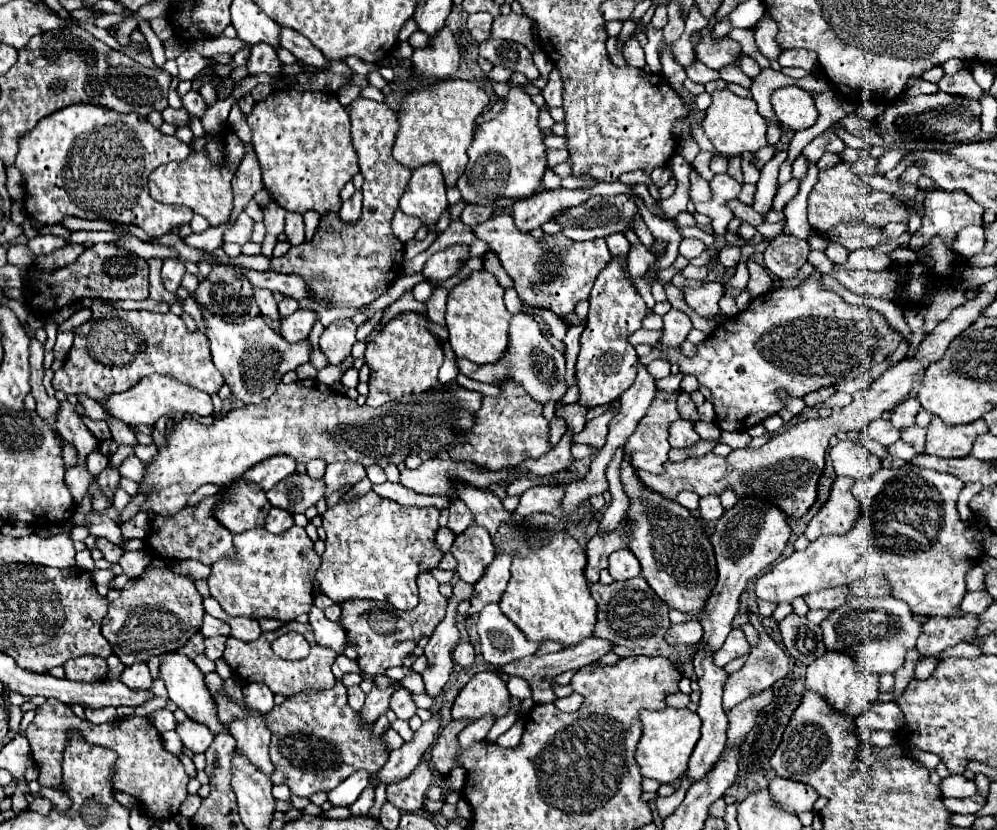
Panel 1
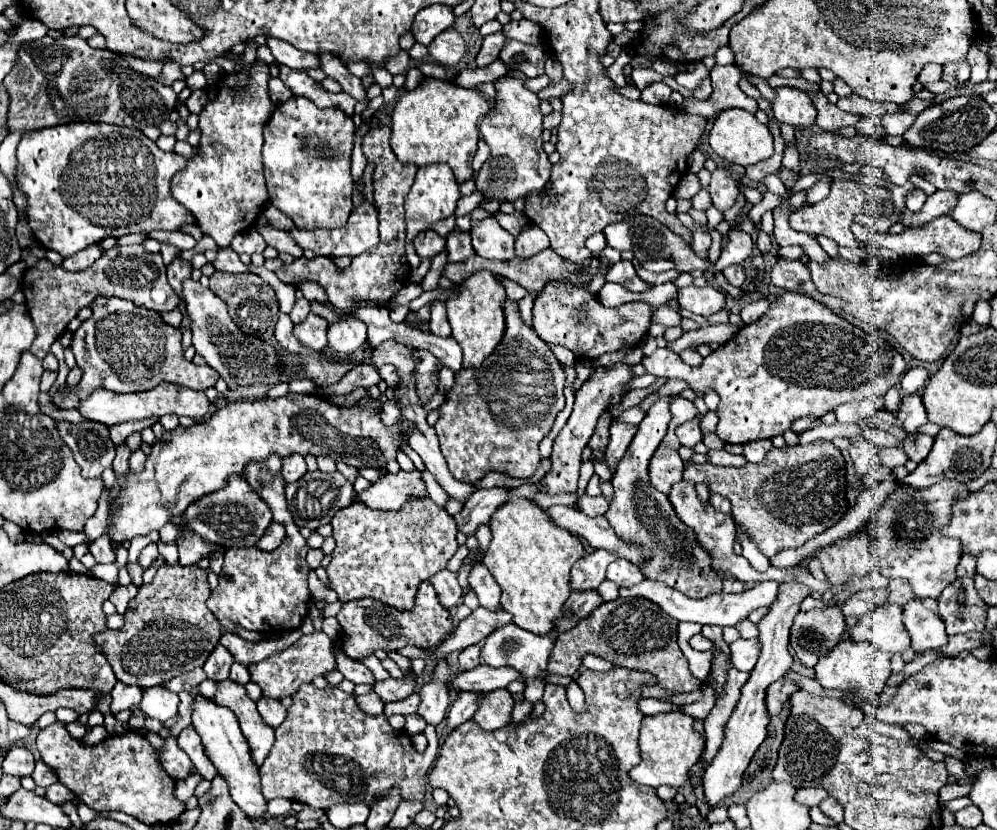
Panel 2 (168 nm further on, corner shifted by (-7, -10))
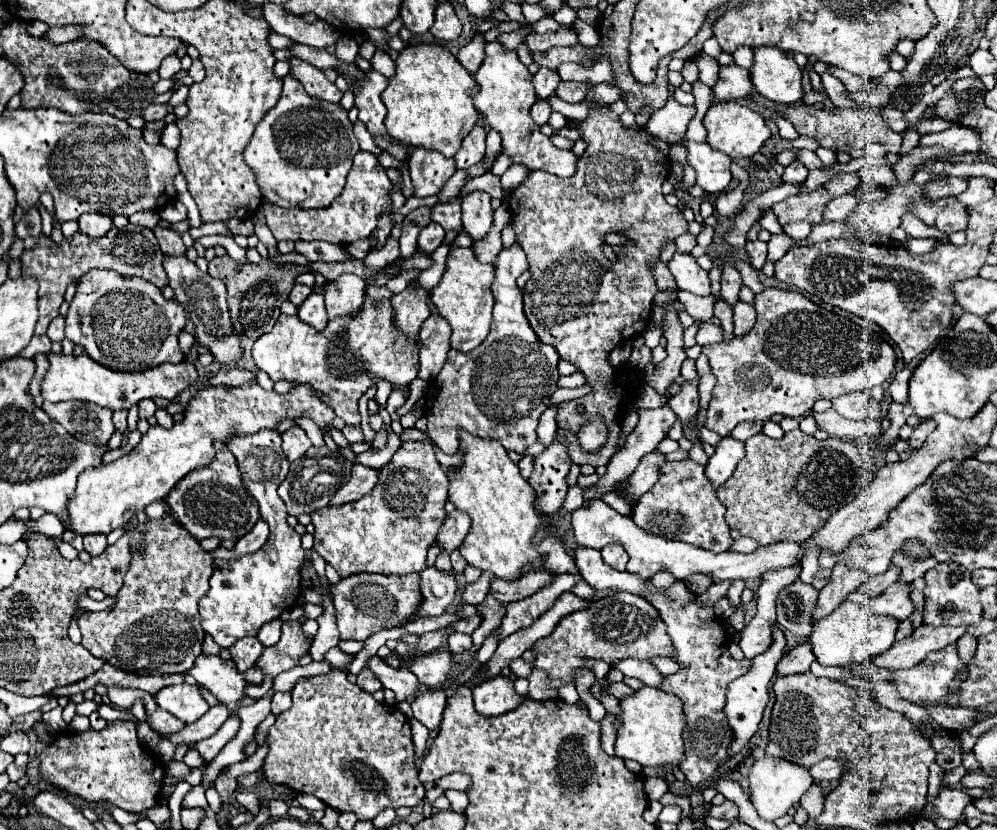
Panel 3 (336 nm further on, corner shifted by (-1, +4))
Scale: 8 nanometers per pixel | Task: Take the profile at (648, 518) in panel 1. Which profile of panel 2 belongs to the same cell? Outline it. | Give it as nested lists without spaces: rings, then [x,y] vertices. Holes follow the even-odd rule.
[[[659,398],[649,412],[645,414],[643,422],[637,426],[637,434],[619,464],[619,470],[613,476],[613,488],[615,498],[609,504],[607,520],[615,534],[623,542],[631,542],[637,548],[651,550],[651,556],[647,562],[643,562],[643,574],[649,580],[665,582],[667,586],[687,594],[689,598],[703,598],[707,592],[719,592],[721,590],[721,578],[711,566],[711,554],[699,544],[695,532],[683,524],[683,520],[677,516],[675,508],[669,502],[669,496],[659,492],[647,476],[647,466],[651,456],[655,454],[659,442],[663,440],[667,432],[667,424],[671,420],[671,412],[667,410],[667,398]]]

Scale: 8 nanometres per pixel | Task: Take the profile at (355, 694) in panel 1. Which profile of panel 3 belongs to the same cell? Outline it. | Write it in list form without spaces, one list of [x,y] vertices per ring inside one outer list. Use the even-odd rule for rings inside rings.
[[[369,668],[361,670],[361,674],[357,676],[357,686],[363,688],[365,692],[369,692],[369,694],[373,694],[373,692],[377,692],[377,690],[383,688],[383,684],[377,680],[377,676]]]

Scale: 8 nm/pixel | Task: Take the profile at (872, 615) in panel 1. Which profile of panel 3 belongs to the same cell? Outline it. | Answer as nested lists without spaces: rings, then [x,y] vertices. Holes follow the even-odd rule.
[[[895,582],[883,594],[875,596],[869,602],[869,608],[877,614],[889,614],[897,620],[905,620],[915,610],[911,602],[911,590],[913,590],[911,582]]]

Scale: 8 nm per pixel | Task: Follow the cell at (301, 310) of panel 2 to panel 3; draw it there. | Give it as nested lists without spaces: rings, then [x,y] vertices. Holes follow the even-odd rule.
[[[295,284],[293,290],[291,290],[291,294],[289,294],[289,300],[291,300],[295,306],[299,306],[311,292],[313,292],[313,288],[303,286],[303,284]]]

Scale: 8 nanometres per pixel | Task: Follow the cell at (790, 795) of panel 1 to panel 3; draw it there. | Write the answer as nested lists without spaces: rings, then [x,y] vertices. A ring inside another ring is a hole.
[[[825,758],[819,764],[815,764],[811,768],[815,782],[823,782],[823,780],[839,780],[845,774],[845,762],[843,760],[833,760],[833,758]]]

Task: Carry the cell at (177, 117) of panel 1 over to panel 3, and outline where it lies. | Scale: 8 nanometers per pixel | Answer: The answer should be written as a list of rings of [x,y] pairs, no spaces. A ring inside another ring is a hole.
[[[151,104],[149,108],[145,108],[141,112],[141,118],[145,122],[157,122],[157,120],[163,120],[165,116],[167,116],[167,106],[155,106],[155,104]]]

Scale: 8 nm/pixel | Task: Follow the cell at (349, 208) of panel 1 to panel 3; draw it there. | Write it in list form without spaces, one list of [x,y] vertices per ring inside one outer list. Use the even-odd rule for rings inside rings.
[[[357,152],[351,169],[347,176],[347,184],[343,192],[333,200],[329,208],[321,210],[285,210],[273,204],[261,204],[261,212],[265,216],[267,226],[271,228],[275,240],[325,240],[331,244],[351,244],[363,238],[369,238],[371,232],[377,228],[377,220],[383,212],[393,212],[391,208],[391,192],[393,184],[385,174],[385,168],[379,164],[379,160],[369,152]]]

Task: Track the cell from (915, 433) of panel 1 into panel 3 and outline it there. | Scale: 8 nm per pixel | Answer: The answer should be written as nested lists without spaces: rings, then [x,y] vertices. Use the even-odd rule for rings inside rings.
[[[925,420],[923,424],[919,424],[919,426],[913,430],[913,434],[911,434],[911,438],[909,438],[909,444],[911,444],[913,448],[921,448],[921,446],[925,444],[927,436],[929,436],[933,430],[935,430],[935,422],[933,422],[933,420]]]

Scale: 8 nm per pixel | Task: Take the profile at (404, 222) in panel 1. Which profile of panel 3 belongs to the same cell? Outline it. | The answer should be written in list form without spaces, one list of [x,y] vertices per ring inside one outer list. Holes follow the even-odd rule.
[[[431,222],[427,228],[421,230],[419,246],[421,246],[421,250],[431,254],[431,252],[435,252],[443,244],[443,238],[445,238],[445,230],[437,222]]]

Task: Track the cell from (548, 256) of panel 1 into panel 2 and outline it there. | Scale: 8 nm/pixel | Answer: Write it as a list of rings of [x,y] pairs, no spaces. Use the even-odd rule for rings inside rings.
[[[491,216],[471,226],[471,238],[473,248],[481,258],[499,258],[499,260],[515,258],[513,248],[515,238],[507,230],[503,230]]]

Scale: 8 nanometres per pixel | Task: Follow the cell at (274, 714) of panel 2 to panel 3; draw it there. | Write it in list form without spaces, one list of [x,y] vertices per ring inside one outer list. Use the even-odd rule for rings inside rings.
[[[275,692],[273,702],[271,702],[271,712],[281,714],[291,708],[291,692]]]

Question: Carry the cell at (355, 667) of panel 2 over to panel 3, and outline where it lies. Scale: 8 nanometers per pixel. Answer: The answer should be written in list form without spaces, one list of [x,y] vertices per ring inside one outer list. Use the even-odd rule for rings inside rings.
[[[373,656],[367,666],[373,668],[373,672],[377,672],[377,678],[383,682],[385,688],[395,692],[397,704],[413,698],[421,688],[419,680],[413,676],[413,672],[397,672],[395,668],[389,668],[387,664],[383,664],[383,660],[379,656]]]

